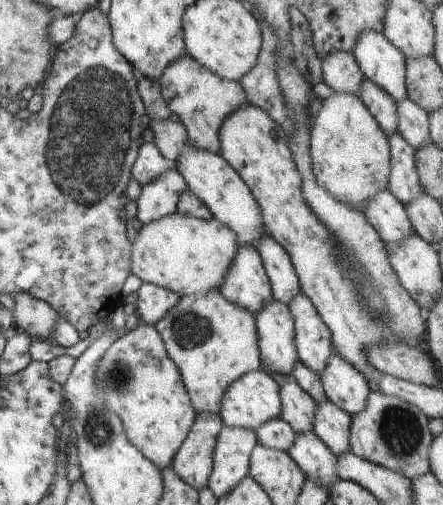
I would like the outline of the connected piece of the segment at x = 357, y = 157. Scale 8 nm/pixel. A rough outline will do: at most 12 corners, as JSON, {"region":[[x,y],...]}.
{"region":[[358,96],[313,119],[316,182],[363,211],[388,189],[388,137]]}

